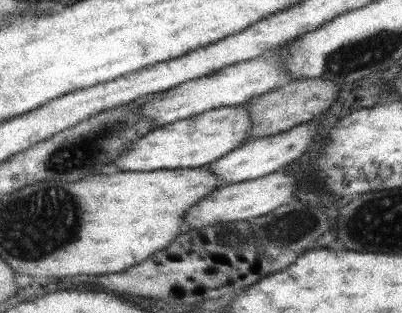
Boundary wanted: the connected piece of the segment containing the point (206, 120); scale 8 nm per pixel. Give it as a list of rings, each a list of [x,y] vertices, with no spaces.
[[[236,106],[233,108],[218,108],[206,111],[206,113],[177,121],[162,127],[156,127],[154,131],[150,131],[148,135],[144,135],[140,141],[136,141],[132,145],[133,149],[126,151],[122,158],[114,161],[122,167],[121,171],[133,172],[153,172],[161,169],[182,169],[182,168],[201,168],[214,163],[214,161],[222,160],[222,157],[236,150],[240,145],[248,140],[248,135],[252,131],[252,116],[250,110],[244,106]]]

